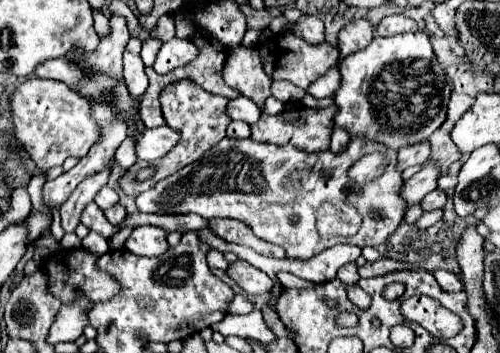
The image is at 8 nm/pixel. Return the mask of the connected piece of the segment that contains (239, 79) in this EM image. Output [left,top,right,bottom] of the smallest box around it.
[223,45,271,107]

